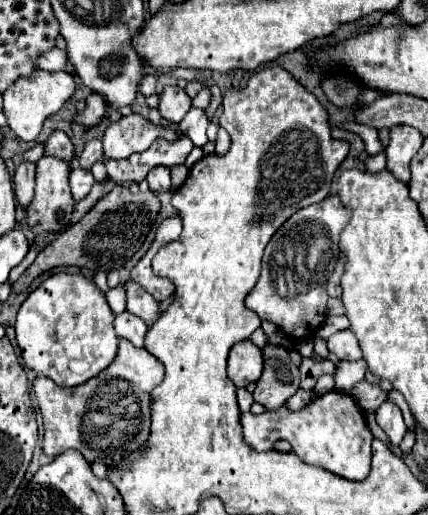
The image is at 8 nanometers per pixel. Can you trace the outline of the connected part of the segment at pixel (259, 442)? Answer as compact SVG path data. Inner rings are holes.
M330 390L324 396L318 396L302 410L288 410L286 404L278 410L268 410L264 414L242 414L244 440L254 450L270 450L276 440L288 440L294 448L294 454L300 456L306 464L320 466L346 480L364 480L370 472L370 442L372 432L366 426L364 414L356 400L350 394Z

